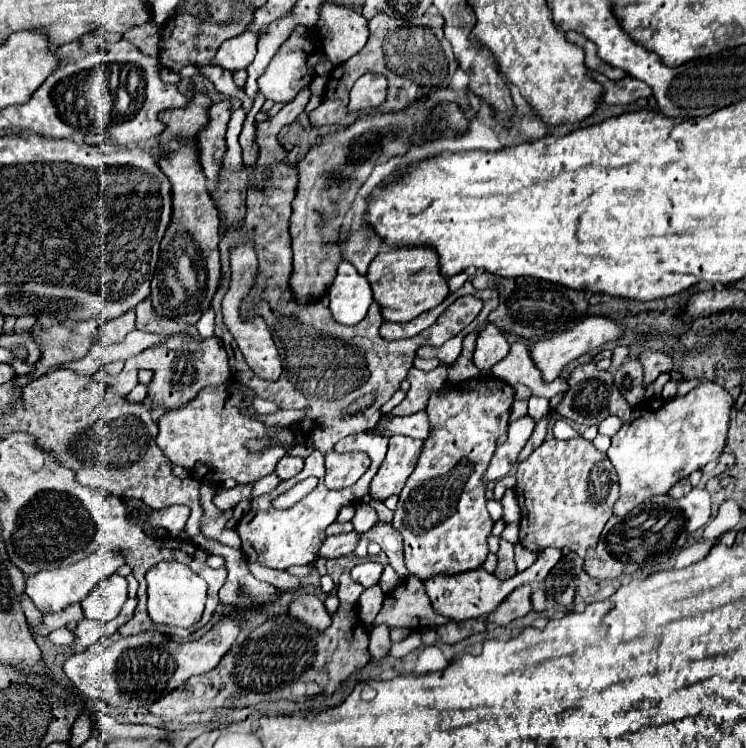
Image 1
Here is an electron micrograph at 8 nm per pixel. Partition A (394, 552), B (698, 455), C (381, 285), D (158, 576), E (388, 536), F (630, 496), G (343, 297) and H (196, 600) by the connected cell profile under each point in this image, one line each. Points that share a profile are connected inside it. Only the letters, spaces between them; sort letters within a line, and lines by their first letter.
A E
B F
C
D H
G

